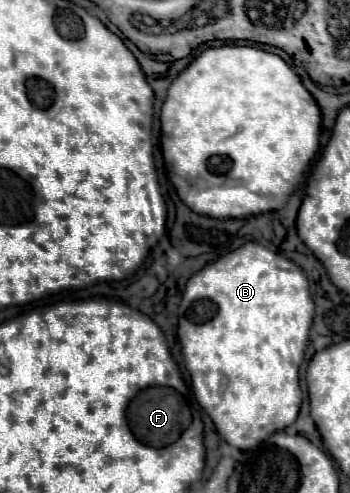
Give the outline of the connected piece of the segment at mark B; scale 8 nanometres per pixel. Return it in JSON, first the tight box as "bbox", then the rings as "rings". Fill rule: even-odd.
{"bbox":[178,242,314,450],"rings":[[[248,242],[230,254],[218,257],[188,280],[178,316],[178,340],[182,344],[184,364],[192,376],[196,400],[210,414],[218,434],[230,446],[240,450],[252,448],[270,434],[296,422],[302,404],[298,368],[308,346],[314,318],[308,278],[298,264],[256,242]]]}

